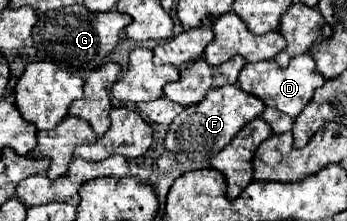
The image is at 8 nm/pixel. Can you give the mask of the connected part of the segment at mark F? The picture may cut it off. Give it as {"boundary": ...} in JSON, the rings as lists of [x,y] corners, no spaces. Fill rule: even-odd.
{"boundary":[[[221,86],[221,88],[213,88],[207,92],[207,98],[203,100],[203,104],[193,104],[187,106],[169,126],[167,136],[165,136],[165,150],[177,154],[177,156],[185,156],[187,160],[193,162],[195,168],[207,168],[209,158],[223,150],[229,140],[241,130],[241,126],[253,118],[257,118],[259,114],[263,114],[265,104],[261,100],[255,100],[253,96],[247,96],[247,92],[243,92],[239,86]]]}

